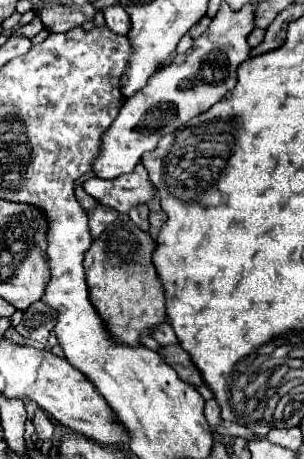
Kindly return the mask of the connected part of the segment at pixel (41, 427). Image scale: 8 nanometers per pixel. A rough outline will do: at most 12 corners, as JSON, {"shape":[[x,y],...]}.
{"shape":[[36,409],[32,425],[38,439],[46,441],[54,433],[54,425],[44,409]]}

